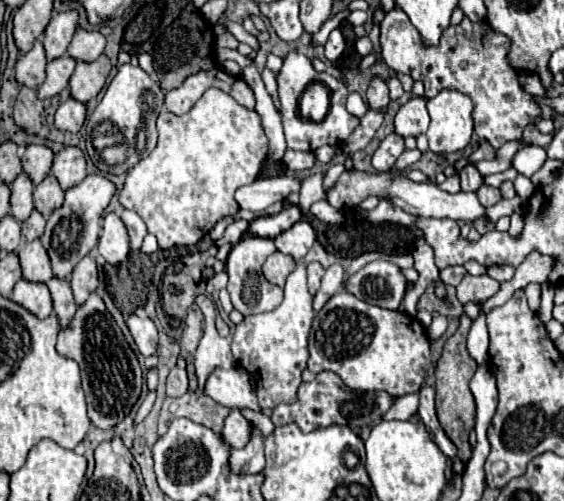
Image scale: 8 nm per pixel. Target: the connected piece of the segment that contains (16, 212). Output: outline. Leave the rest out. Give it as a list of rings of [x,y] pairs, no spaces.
[[[24,172],[10,184],[10,192],[12,192],[12,198],[10,198],[10,214],[18,222],[24,222],[32,214],[32,210],[34,210],[32,190],[34,190],[34,184],[30,182],[30,178]]]

